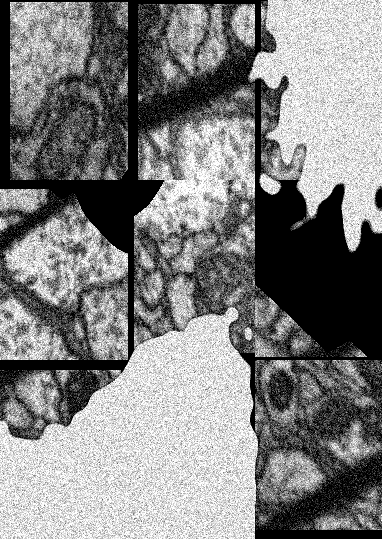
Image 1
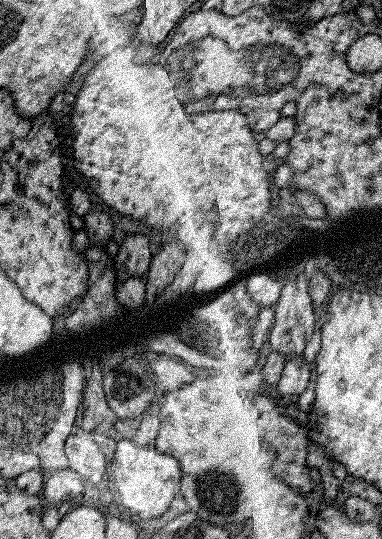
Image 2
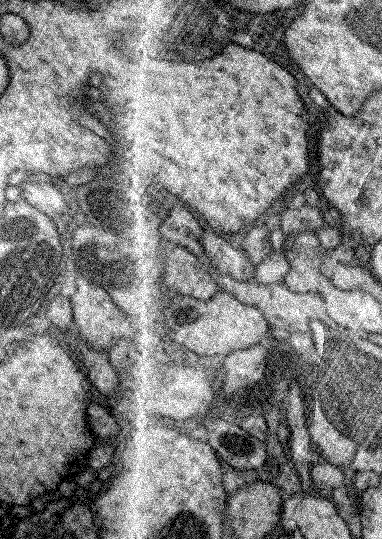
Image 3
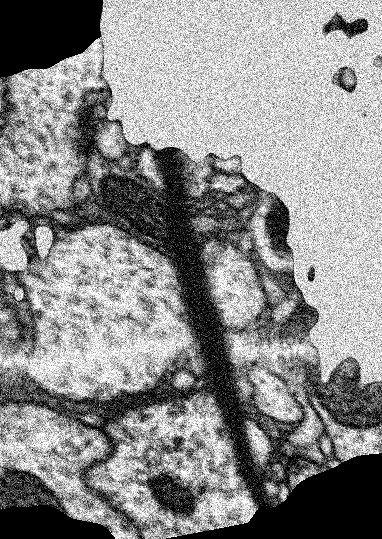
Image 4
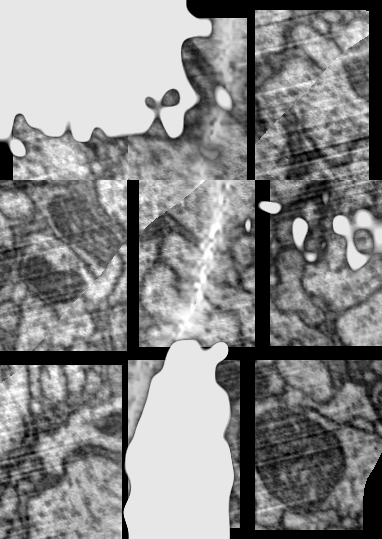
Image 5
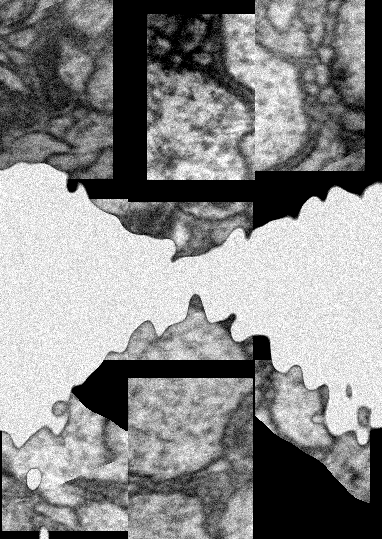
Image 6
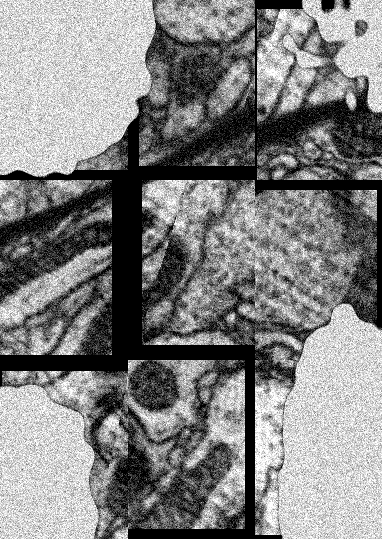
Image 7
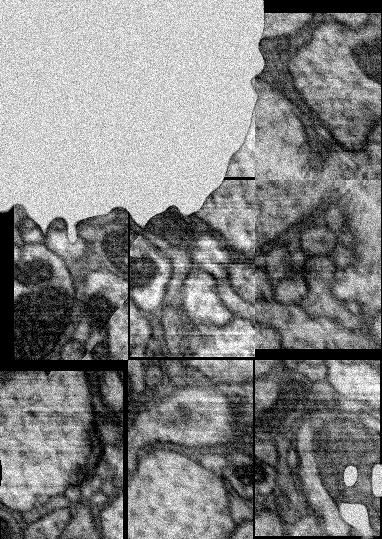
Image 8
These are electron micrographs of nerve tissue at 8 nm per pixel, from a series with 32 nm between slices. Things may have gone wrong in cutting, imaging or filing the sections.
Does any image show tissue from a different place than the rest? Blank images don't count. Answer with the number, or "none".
7

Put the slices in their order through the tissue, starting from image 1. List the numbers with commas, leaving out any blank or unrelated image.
1, 3, 6, 8, 5, 4, 2

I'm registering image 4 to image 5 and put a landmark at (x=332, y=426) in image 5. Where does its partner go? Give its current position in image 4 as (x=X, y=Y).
(x=326, y=419)

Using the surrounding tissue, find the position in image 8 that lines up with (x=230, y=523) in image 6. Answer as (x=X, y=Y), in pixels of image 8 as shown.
(x=291, y=24)

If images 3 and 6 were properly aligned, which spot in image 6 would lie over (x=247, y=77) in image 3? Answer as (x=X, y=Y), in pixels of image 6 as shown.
(x=188, y=445)

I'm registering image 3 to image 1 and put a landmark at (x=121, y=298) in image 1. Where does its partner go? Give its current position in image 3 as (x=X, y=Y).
(x=366, y=79)

